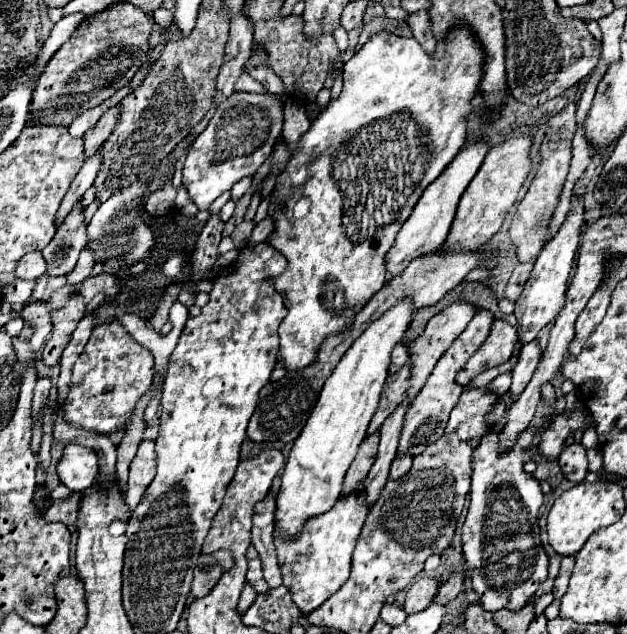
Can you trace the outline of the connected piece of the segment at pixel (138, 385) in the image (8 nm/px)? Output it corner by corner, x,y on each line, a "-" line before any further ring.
119,321
93,329
83,353
73,365
71,385
63,403
63,419
85,431
111,435
131,421
137,401
149,391
153,379
153,353
125,333

